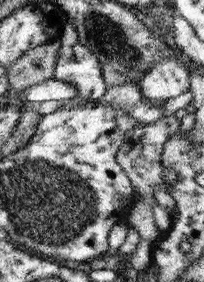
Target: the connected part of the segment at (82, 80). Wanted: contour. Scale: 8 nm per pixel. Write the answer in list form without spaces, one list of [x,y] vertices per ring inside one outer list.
[[[68,19],[66,29],[61,37],[63,46],[60,51],[56,79],[66,81],[78,87],[80,97],[88,100],[103,100],[109,91],[110,86],[104,79],[104,67],[98,55],[81,43],[78,22]]]

